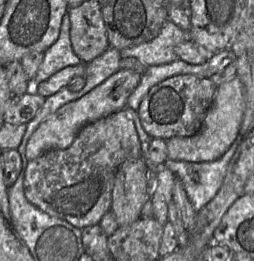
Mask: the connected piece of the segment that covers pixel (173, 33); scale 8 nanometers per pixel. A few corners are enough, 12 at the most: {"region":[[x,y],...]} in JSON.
{"region":[[168,19],[153,40],[122,49],[147,66],[179,59],[190,33]]}

